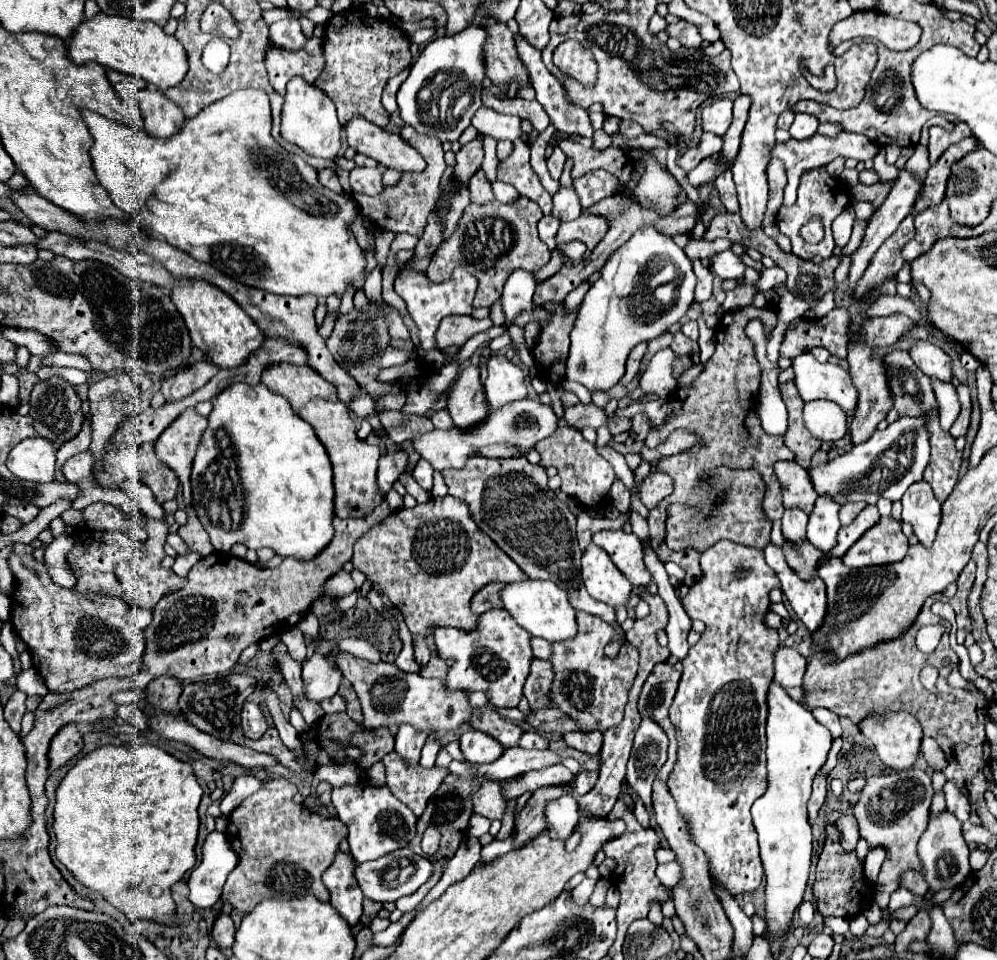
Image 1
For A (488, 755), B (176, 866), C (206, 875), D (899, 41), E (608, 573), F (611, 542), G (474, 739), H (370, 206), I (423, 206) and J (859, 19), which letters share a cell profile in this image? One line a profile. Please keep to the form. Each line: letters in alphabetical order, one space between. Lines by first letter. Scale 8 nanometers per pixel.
A G
B
C
D J
E
F
H I

